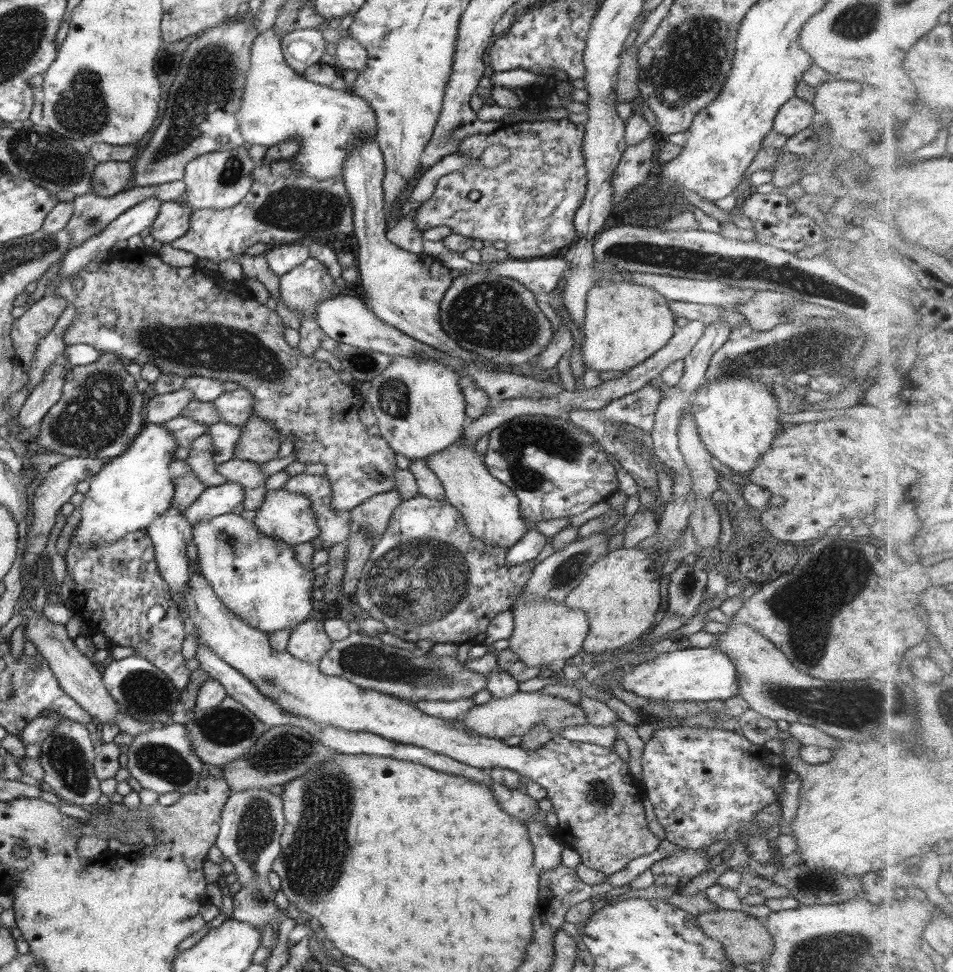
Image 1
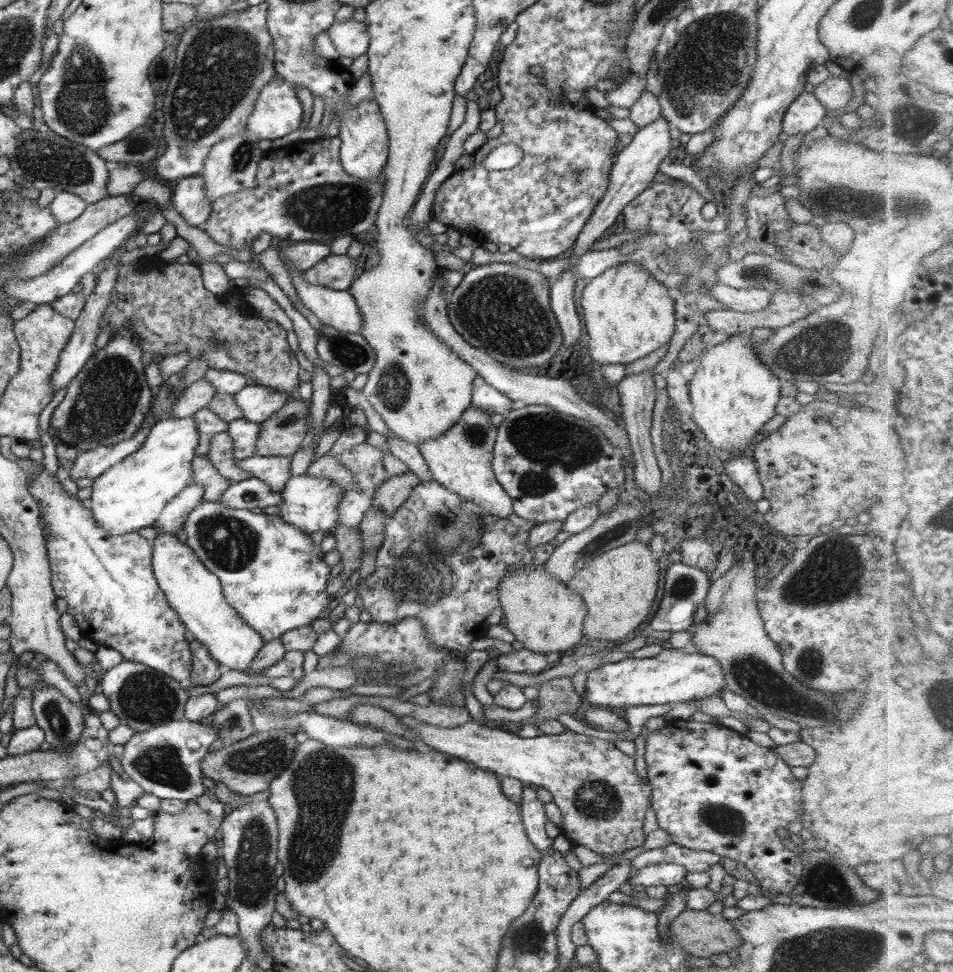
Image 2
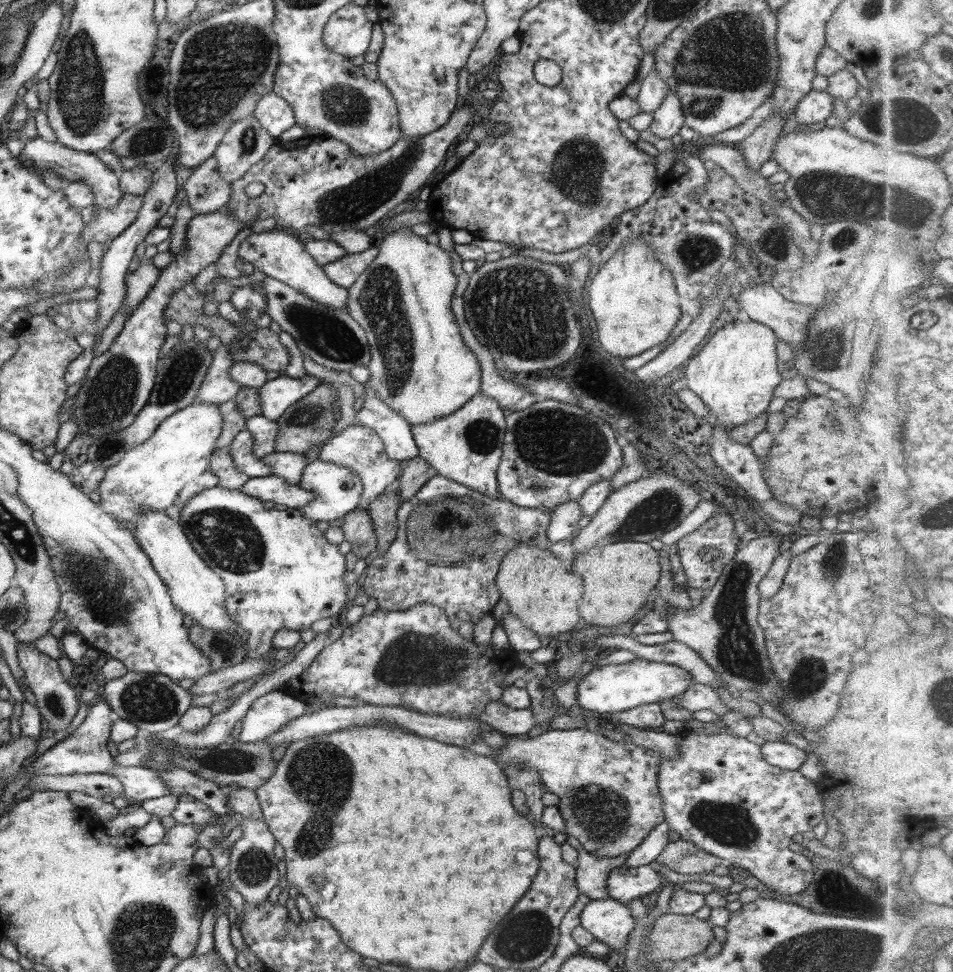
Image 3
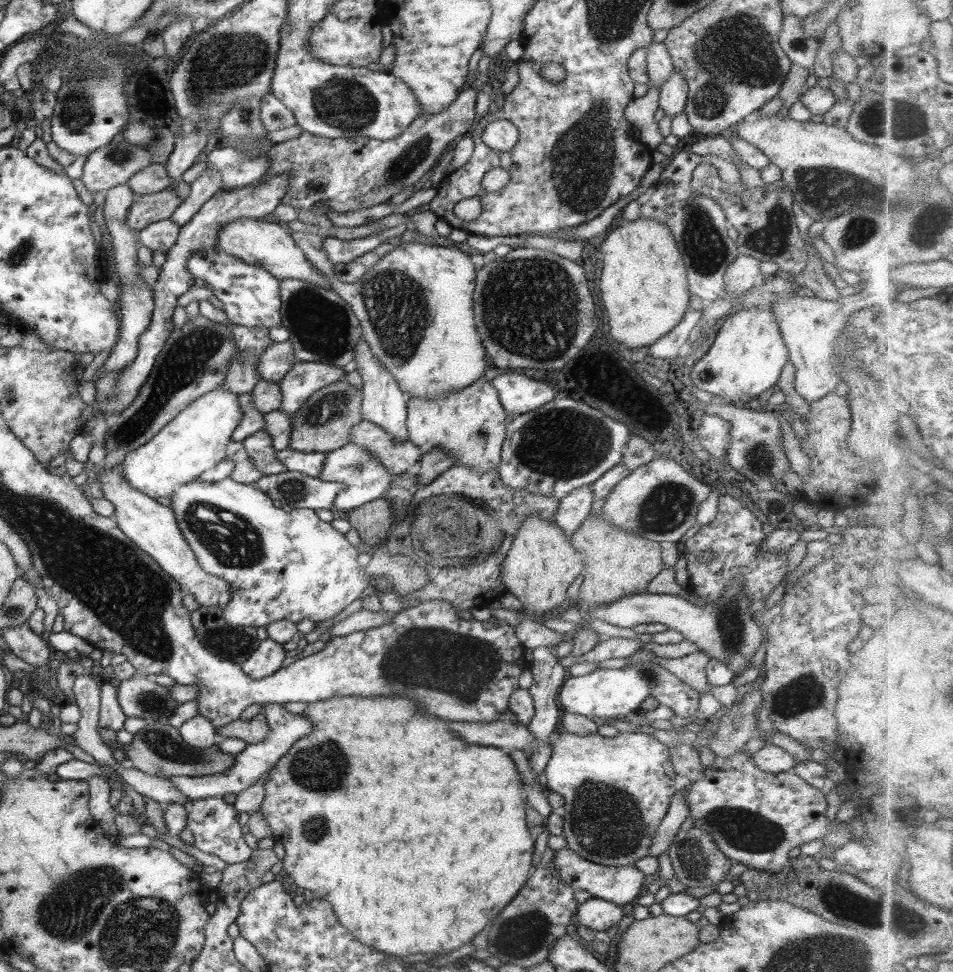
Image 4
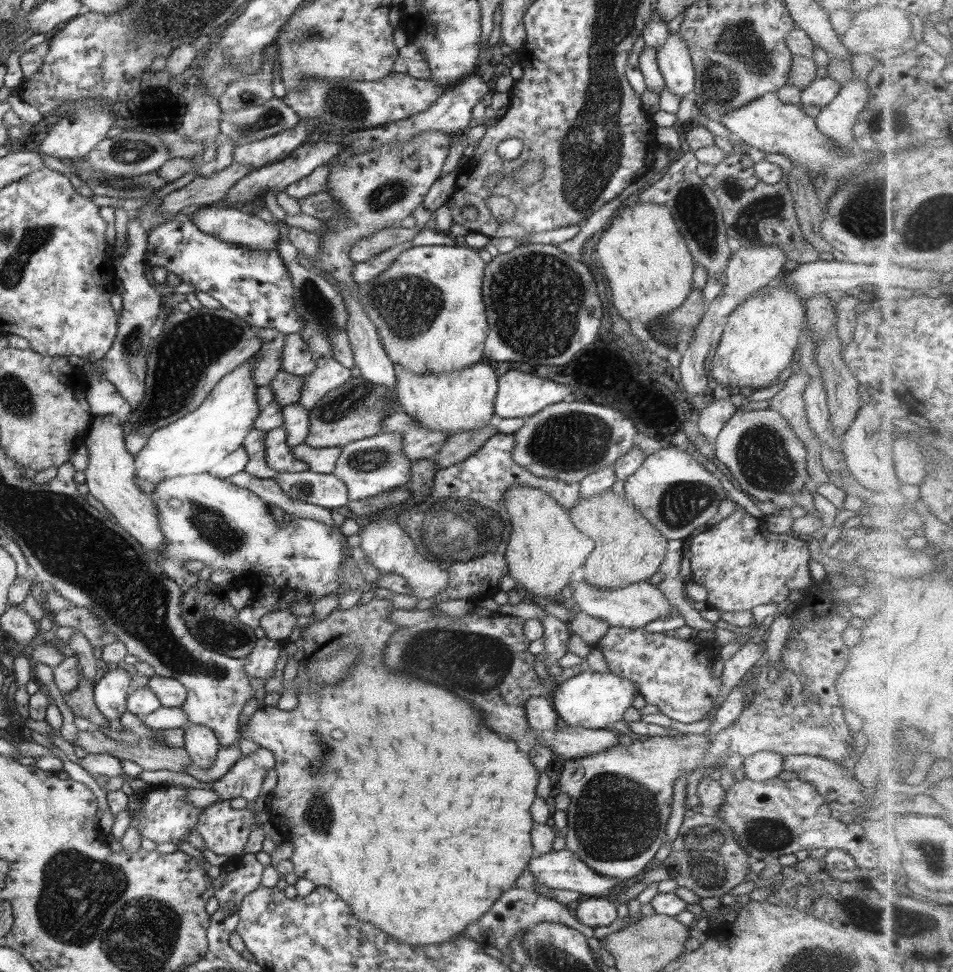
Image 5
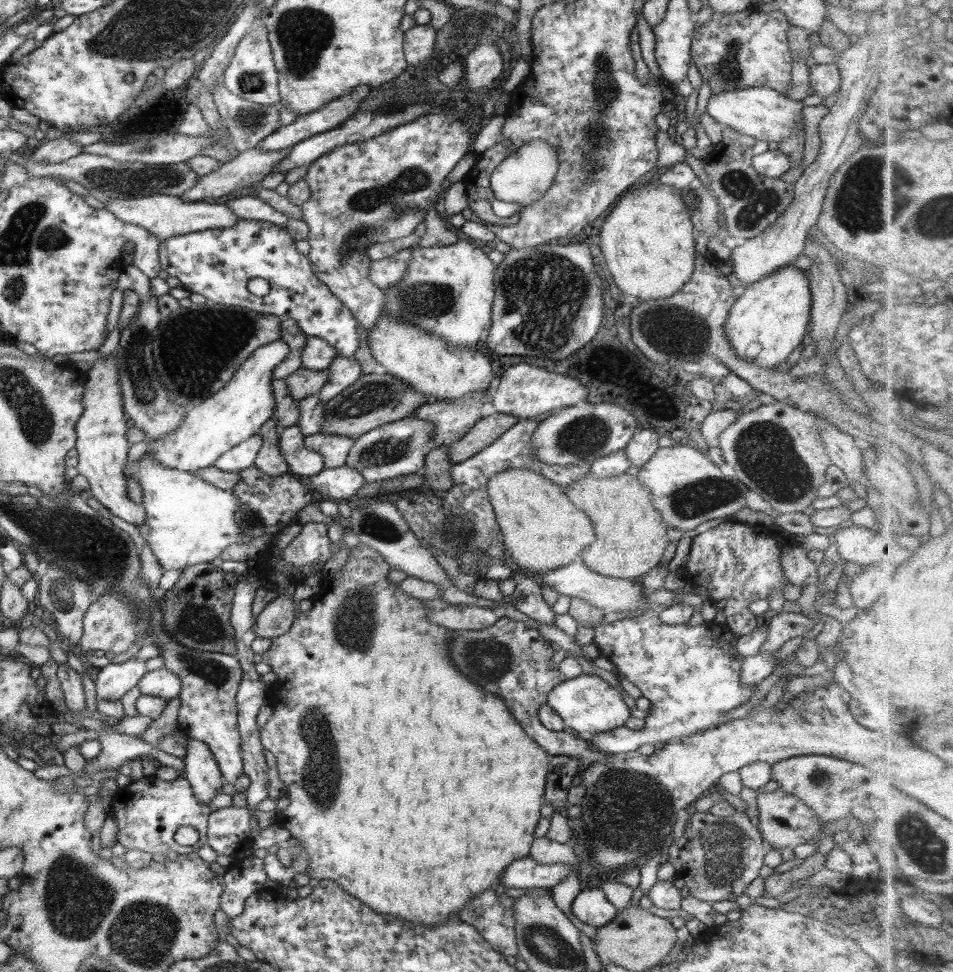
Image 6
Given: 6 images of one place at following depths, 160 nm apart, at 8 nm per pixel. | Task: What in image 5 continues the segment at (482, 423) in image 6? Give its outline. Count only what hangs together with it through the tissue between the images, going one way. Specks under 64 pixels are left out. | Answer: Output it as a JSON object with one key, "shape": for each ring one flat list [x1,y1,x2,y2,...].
{"shape":[[494,421,490,425,450,435,440,447,435,463,443,469,462,462,475,454,496,433,498,433,498,428]]}

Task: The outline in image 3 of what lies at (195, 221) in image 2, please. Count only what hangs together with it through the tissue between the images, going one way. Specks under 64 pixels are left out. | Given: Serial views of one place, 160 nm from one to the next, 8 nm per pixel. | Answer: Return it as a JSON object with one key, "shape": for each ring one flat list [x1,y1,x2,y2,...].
{"shape":[[214,154,200,163,190,178,182,184,186,192,186,208,197,214,212,214,223,209,232,197,232,182,226,182,216,170]]}

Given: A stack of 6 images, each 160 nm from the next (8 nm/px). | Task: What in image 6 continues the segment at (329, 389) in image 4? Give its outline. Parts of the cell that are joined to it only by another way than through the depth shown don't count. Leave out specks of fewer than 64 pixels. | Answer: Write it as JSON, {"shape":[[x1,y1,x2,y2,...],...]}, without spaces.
{"shape":[[388,373,365,374,354,384,345,388,338,396,325,403,325,424,320,433,356,439,361,434,366,434,387,422,413,416,427,400,426,395,419,393,414,387,411,387,411,384,397,376]]}

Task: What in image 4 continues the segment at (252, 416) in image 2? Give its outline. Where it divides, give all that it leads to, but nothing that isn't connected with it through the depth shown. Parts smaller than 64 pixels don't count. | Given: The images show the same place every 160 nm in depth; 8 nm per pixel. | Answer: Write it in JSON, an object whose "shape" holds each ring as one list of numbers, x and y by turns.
{"shape":[[296,360,288,374,278,382,282,391,279,409,286,414,294,414,312,394,339,381,344,374,344,369,333,362]]}

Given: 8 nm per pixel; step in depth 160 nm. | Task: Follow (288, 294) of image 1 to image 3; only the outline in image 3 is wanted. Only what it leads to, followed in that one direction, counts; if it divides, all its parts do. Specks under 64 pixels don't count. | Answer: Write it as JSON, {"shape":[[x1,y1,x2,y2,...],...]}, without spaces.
{"shape":[[371,246,364,252,348,254,334,262,325,264,323,269,328,278,338,286,350,288,359,279,364,270,370,266,378,253,378,248]]}

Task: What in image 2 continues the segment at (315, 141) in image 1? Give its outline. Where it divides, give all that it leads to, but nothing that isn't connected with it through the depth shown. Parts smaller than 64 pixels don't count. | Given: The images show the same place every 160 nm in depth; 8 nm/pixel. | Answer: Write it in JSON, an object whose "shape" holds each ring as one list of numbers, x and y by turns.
{"shape":[[275,74,275,77,261,89,254,110,249,116,247,129,256,133,261,139,282,138,299,128,302,114,304,111,302,111,300,99,296,97,296,89,292,88,289,82,283,80,279,74]]}

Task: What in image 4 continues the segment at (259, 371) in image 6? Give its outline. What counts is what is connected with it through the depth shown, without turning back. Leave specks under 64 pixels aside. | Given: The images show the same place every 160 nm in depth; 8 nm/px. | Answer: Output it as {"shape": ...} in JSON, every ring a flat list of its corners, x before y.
{"shape":[[216,387,200,395,200,398,181,410,156,436,126,454,120,464,123,466,124,478,136,490,144,491,150,498,170,498,182,485,198,479,205,470,210,470,224,459,232,433,242,417,238,393]]}

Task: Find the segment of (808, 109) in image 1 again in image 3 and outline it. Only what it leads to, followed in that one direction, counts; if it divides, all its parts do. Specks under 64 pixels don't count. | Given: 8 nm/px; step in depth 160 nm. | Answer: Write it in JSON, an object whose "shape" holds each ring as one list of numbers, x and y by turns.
{"shape":[[812,89,795,108,796,118,799,124,814,124,825,121,833,114,833,96,826,91]]}

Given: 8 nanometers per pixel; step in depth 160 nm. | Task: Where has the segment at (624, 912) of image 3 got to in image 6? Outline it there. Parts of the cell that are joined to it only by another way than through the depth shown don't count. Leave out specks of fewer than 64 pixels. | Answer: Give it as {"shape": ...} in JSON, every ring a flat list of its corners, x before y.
{"shape":[[598,887,581,889,571,907,578,920,596,929,610,924,619,911]]}

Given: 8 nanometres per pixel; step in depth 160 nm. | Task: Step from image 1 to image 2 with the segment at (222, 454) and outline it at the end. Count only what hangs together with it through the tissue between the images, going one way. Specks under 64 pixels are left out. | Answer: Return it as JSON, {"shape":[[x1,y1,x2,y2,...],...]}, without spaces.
{"shape":[[246,417,228,423,227,433,233,438,234,458,240,461,256,455,260,423,250,422]]}

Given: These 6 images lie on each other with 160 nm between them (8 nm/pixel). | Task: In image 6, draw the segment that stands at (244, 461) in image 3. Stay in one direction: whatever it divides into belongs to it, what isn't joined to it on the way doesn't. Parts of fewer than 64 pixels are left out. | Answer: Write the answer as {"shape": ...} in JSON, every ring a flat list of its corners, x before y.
{"shape":[[298,425,283,428,279,432,279,447,289,472,301,478,314,476,325,468,322,456,304,446,304,433]]}

